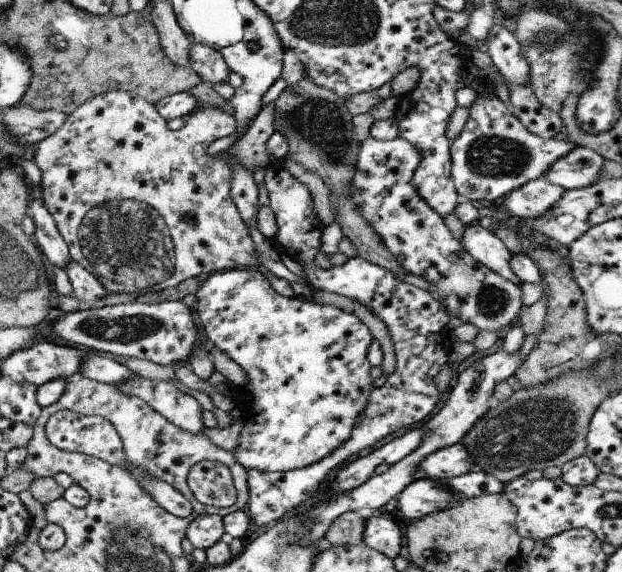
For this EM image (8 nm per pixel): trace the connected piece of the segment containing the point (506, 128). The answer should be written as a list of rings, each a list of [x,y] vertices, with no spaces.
[[[479,93],[469,112],[469,120],[450,146],[451,176],[460,199],[507,197],[530,180],[546,175],[557,160],[579,148],[565,134],[552,139],[533,134],[494,93]]]

